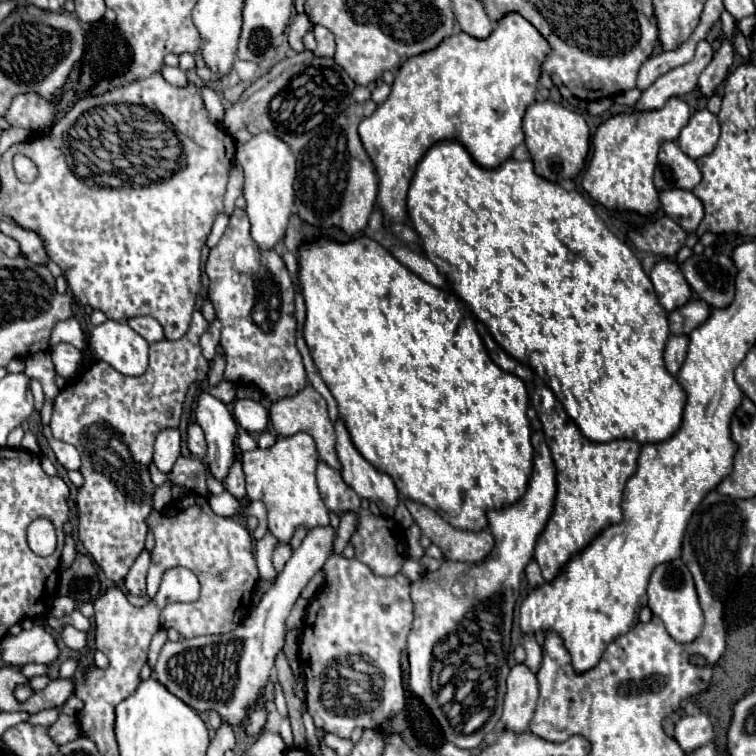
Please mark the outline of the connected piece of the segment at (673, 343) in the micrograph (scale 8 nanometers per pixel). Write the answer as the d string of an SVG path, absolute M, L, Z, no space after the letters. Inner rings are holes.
M670 336L668 344L666 344L666 352L664 352L664 360L666 360L666 368L670 374L678 374L684 358L686 358L686 348L688 348L688 336Z

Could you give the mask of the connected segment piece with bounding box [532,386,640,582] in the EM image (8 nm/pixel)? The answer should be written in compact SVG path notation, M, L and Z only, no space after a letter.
M546 386L534 390L532 406L538 412L556 466L558 490L554 512L540 534L534 552L534 560L538 562L544 580L552 582L570 558L580 554L608 526L622 520L622 492L628 478L636 472L640 444L636 440L612 440L606 444L590 442Z

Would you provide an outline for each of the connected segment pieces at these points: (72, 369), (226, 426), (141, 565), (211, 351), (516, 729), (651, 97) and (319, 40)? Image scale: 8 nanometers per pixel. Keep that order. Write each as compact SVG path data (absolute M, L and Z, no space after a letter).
M64 342L56 344L50 350L50 356L54 362L56 374L60 374L62 378L72 378L82 362L82 352L76 350L72 344L64 344Z
M202 392L198 398L198 408L196 408L196 422L202 426L206 434L206 444L208 444L208 454L206 462L210 466L210 474L224 482L234 460L236 460L236 432L238 424L228 410L226 404L210 396L208 392Z
M144 550L138 560L134 562L134 566L130 568L126 580L124 580L124 586L130 594L134 596L144 596L146 594L146 572L148 572L148 566L150 566L150 554Z
M216 318L210 326L210 330L200 338L200 350L202 350L202 356L212 362L214 354L216 354L216 346L220 342L220 320Z
M516 664L508 674L508 692L504 698L502 724L514 734L528 732L528 724L534 716L538 700L538 680L526 668L526 664Z
M700 40L696 46L696 54L690 62L666 72L660 76L648 90L642 92L640 100L632 108L634 112L646 112L646 110L660 110L664 102L672 96L684 96L692 90L696 90L698 76L712 60L712 46L706 40Z
M314 26L314 38L316 38L316 50L314 56L318 58L332 58L334 56L334 36L324 26Z

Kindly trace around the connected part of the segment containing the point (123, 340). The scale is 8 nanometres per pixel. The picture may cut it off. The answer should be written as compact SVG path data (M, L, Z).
M108 320L92 330L90 344L96 360L108 362L124 376L142 376L148 368L148 342L128 322Z

